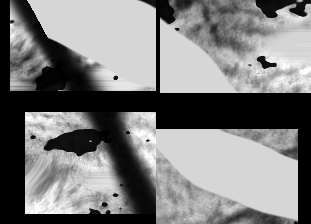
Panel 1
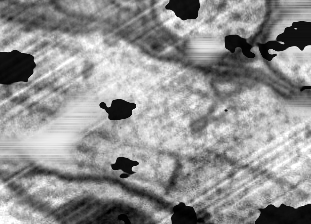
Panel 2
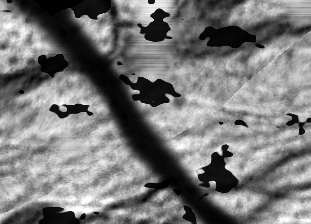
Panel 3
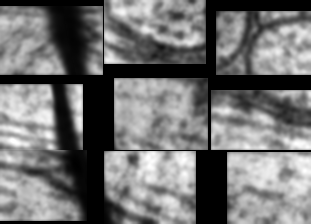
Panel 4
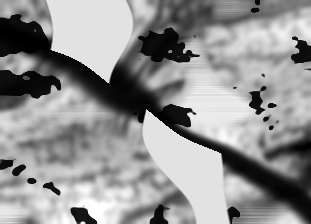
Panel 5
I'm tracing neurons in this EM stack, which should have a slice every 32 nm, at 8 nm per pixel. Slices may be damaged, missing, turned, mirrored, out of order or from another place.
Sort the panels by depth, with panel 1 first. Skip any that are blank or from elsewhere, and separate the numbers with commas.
1, 5, 4, 3, 2

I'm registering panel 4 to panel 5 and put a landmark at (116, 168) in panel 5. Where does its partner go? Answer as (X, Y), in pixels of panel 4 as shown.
(165, 174)

